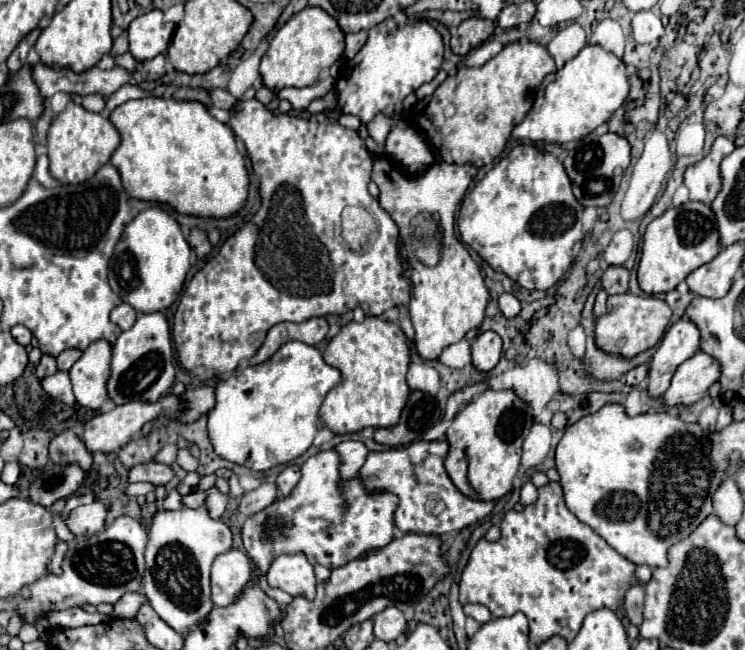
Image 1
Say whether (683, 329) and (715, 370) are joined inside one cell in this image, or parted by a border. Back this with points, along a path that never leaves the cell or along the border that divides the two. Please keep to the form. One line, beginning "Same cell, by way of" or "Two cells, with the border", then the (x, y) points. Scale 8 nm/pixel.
Two cells, with the border (662, 397), (669, 388), (675, 371), (700, 350)

